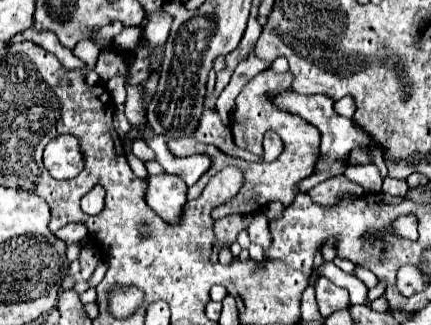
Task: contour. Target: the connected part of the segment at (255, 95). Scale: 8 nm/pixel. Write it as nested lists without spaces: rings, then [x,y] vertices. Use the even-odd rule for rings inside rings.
[[[271,69],[259,73],[257,77],[253,77],[253,81],[249,81],[243,91],[237,95],[235,99],[235,109],[233,109],[233,127],[265,127],[267,129],[273,129],[281,139],[283,139],[283,153],[277,161],[273,163],[249,163],[245,159],[239,159],[239,157],[231,157],[231,155],[225,155],[221,149],[213,147],[213,145],[203,145],[191,137],[183,137],[183,139],[171,139],[171,145],[169,145],[169,151],[173,155],[195,155],[195,153],[207,153],[211,159],[213,159],[213,167],[197,181],[195,187],[189,187],[187,191],[187,199],[197,199],[207,181],[221,169],[225,169],[227,165],[237,165],[243,169],[245,173],[245,185],[243,189],[239,191],[239,195],[235,199],[231,199],[231,203],[225,203],[217,209],[213,209],[211,217],[213,219],[223,219],[227,215],[253,215],[261,209],[265,209],[271,201],[281,201],[283,205],[291,205],[291,201],[295,199],[297,195],[297,183],[305,177],[309,177],[315,169],[315,165],[307,165],[307,163],[315,163],[315,151],[317,151],[317,145],[321,141],[319,137],[319,129],[315,129],[311,123],[307,123],[305,119],[301,119],[299,115],[293,115],[293,113],[287,113],[287,111],[279,111],[275,105],[271,105],[267,101],[267,95],[273,93],[273,91],[283,91],[283,89],[289,89],[291,85],[291,75],[285,73],[285,75],[275,75]]]

